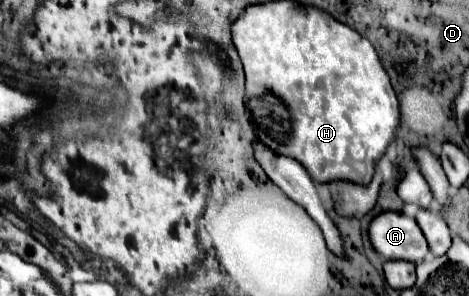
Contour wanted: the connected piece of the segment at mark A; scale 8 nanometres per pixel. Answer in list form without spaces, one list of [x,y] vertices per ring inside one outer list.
[[[386,211],[372,219],[368,229],[372,247],[382,259],[422,261],[428,255],[428,243],[412,217],[400,211]]]

